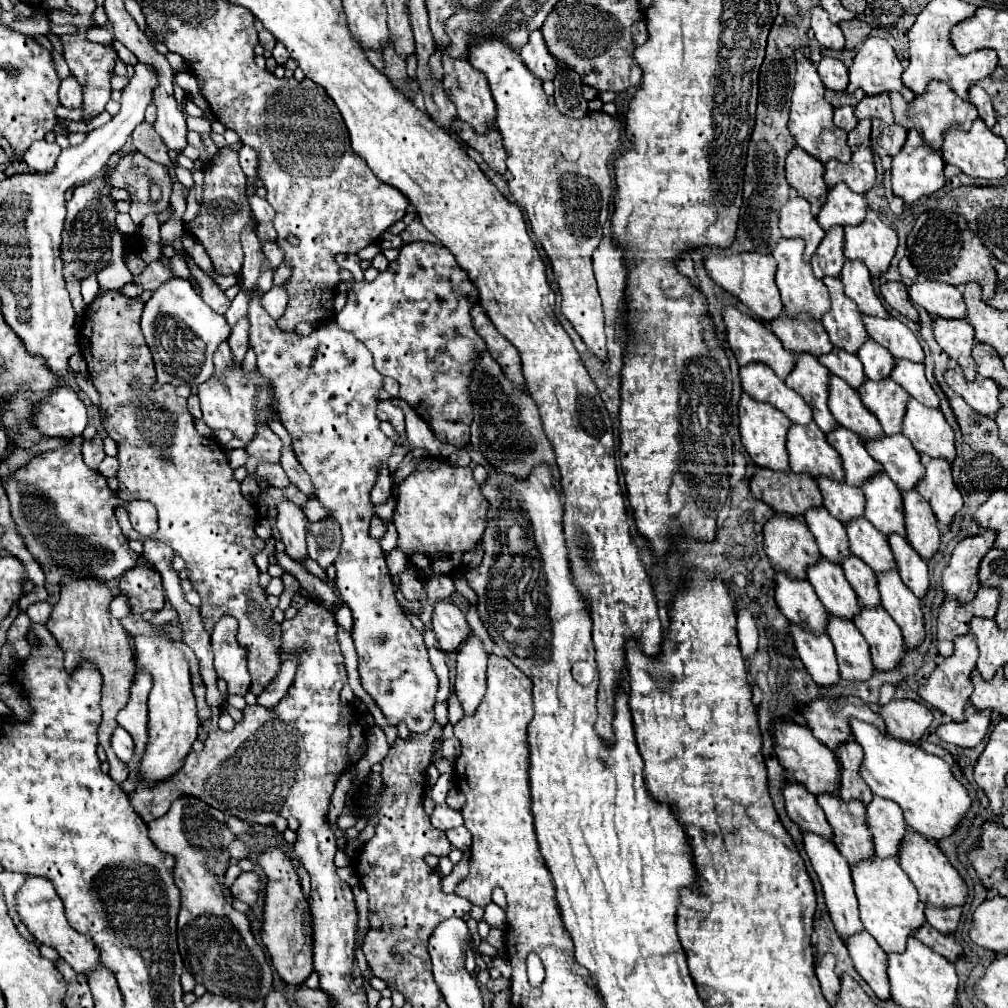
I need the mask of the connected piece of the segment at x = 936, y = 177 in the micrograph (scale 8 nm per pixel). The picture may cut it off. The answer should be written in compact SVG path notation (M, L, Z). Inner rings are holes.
M910 130L904 148L892 158L892 192L894 192L894 196L900 196L906 204L912 204L918 198L930 196L944 186L946 180L944 180L942 170L944 170L942 156L938 156L938 152L934 152L932 148L926 146L926 142L918 134L918 130Z

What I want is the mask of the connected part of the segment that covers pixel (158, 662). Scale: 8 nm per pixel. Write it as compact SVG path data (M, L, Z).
M130 614L122 618L122 626L130 636L134 636L138 666L150 672L154 678L154 688L148 698L148 744L146 754L136 768L136 774L148 784L158 784L166 778L172 778L182 768L184 758L192 752L192 744L198 732L198 716L188 662L176 646L176 640L158 634L154 626L150 626L140 614Z

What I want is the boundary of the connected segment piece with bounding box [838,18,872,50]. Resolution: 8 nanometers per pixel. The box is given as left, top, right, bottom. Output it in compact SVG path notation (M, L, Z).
M858 18L840 22L838 26L840 26L840 30L842 30L844 36L846 36L846 48L848 48L848 50L858 48L858 46L868 38L868 34L870 34L870 30L872 30L866 22L862 22L862 20L858 20Z

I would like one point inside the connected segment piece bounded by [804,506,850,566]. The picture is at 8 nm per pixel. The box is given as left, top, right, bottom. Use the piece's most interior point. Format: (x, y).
(831, 536)

